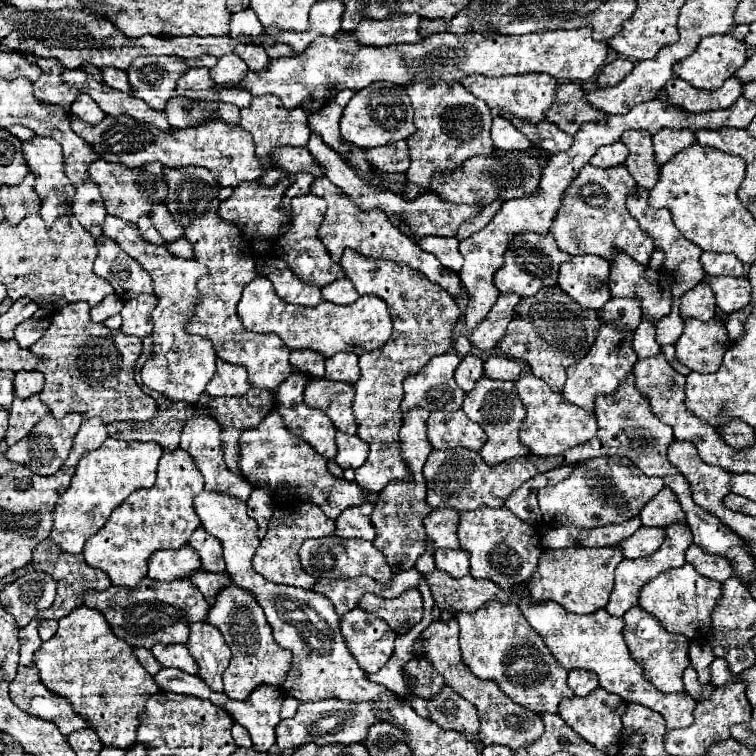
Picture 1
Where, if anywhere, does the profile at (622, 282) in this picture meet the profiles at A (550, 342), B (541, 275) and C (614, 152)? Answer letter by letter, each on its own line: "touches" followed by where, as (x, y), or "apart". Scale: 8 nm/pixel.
A: apart
B: apart
C: apart

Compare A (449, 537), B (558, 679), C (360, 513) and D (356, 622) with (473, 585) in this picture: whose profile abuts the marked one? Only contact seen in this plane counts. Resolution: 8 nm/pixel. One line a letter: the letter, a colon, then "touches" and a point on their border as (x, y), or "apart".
A: apart
B: touches (485, 603)
C: apart
D: apart

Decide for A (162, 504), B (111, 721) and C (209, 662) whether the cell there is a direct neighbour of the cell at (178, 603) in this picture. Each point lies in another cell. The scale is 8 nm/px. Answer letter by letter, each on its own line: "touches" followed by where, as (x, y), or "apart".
A: touches (130, 586)
B: touches (108, 625)
C: touches (188, 628)

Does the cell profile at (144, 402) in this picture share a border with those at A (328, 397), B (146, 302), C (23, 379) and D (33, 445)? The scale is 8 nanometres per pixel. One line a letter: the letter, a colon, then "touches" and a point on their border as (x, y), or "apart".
A: apart
B: touches (129, 335)
C: touches (43, 379)
D: touches (65, 415)

